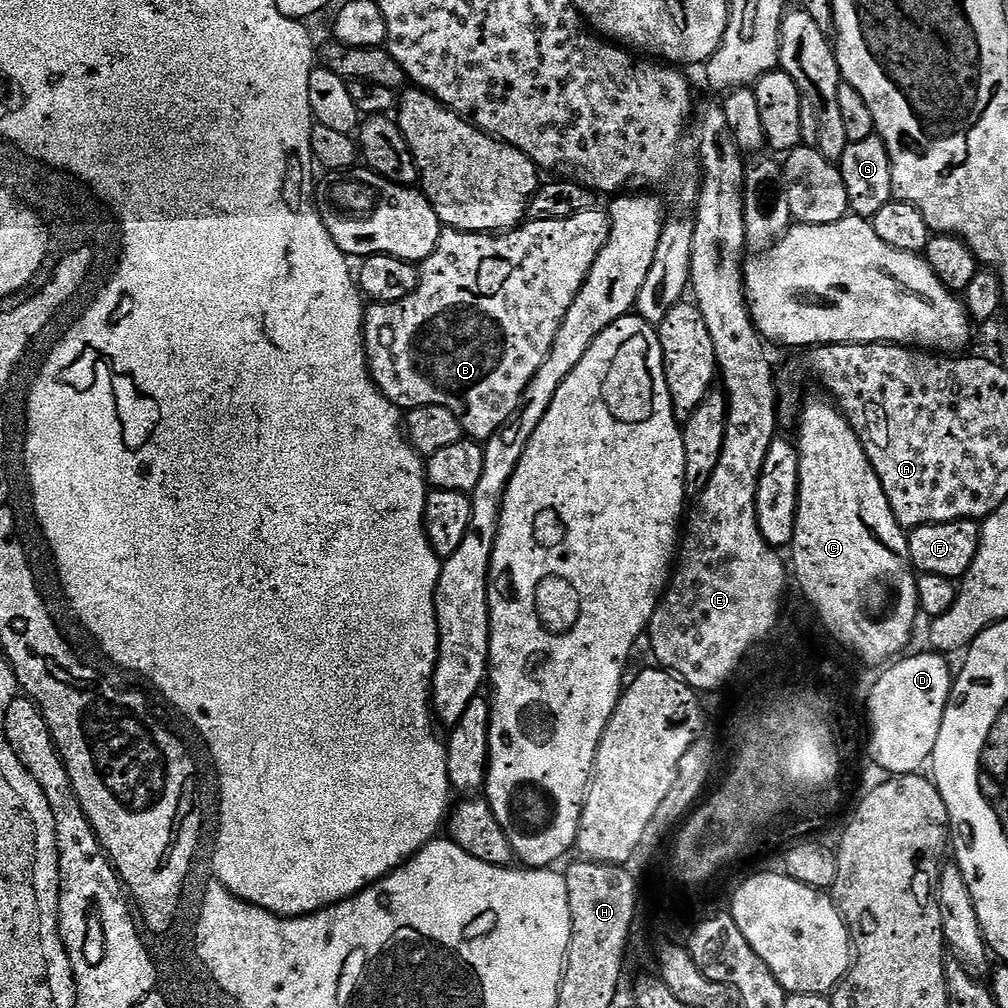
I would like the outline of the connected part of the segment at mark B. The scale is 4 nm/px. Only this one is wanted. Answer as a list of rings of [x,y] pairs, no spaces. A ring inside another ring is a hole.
[[[593,210],[565,220],[532,218],[521,223],[520,227],[503,234],[460,232],[456,228],[441,231],[434,254],[430,254],[430,258],[426,258],[419,265],[420,285],[398,302],[393,304],[373,303],[365,311],[364,349],[368,351],[368,370],[372,374],[372,380],[376,383],[376,387],[380,389],[380,393],[401,410],[411,410],[422,406],[446,406],[446,410],[450,410],[458,418],[467,439],[477,442],[490,439],[510,418],[510,414],[516,412],[516,407],[520,405],[520,399],[526,386],[530,386],[530,378],[534,378],[534,374],[538,374],[538,366],[542,366],[542,362],[546,362],[546,358],[554,346],[558,326],[562,326],[562,318],[566,318],[566,310],[570,310],[570,302],[574,302],[574,298],[578,298],[578,290],[582,290],[582,282],[586,282],[586,278],[590,274],[590,266],[594,266],[593,258],[596,257],[598,249],[606,246],[611,225],[607,211]],[[590,224],[598,224],[598,237],[589,229]]]

